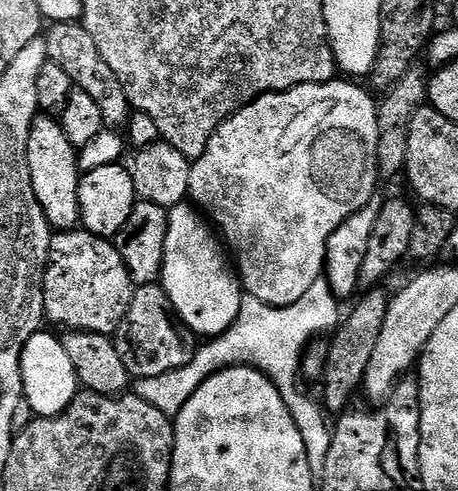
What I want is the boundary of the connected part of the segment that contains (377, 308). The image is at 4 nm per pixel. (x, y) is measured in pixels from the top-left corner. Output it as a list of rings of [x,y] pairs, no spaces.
[[[377,288],[367,290],[364,294],[361,294],[357,301],[358,303],[353,307],[350,315],[337,326],[337,329],[333,332],[333,339],[329,342],[329,355],[326,358],[325,371],[323,373],[323,380],[321,387],[323,389],[322,405],[323,408],[332,415],[338,415],[347,410],[347,405],[354,393],[361,388],[364,382],[366,369],[368,362],[375,350],[375,346],[378,342],[380,332],[384,325],[384,319],[387,313],[387,307],[390,300],[389,294],[383,292],[383,288]]]

